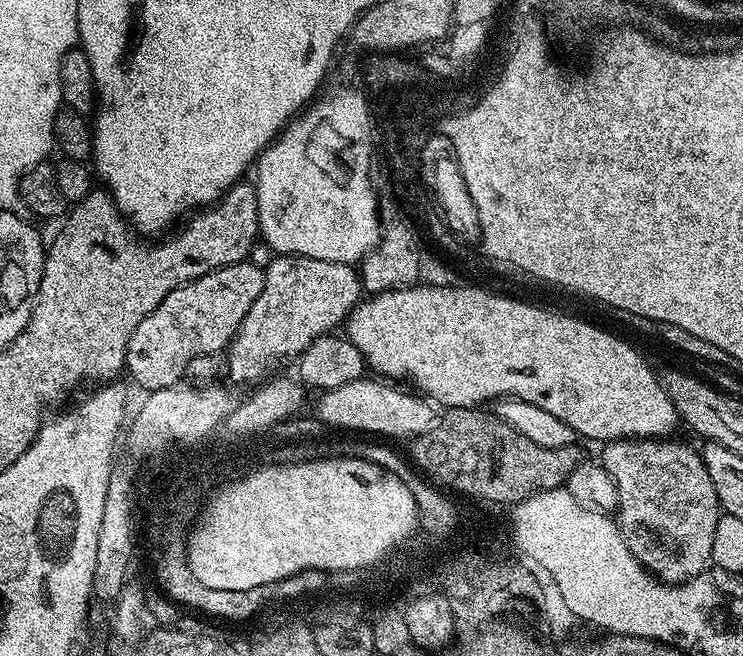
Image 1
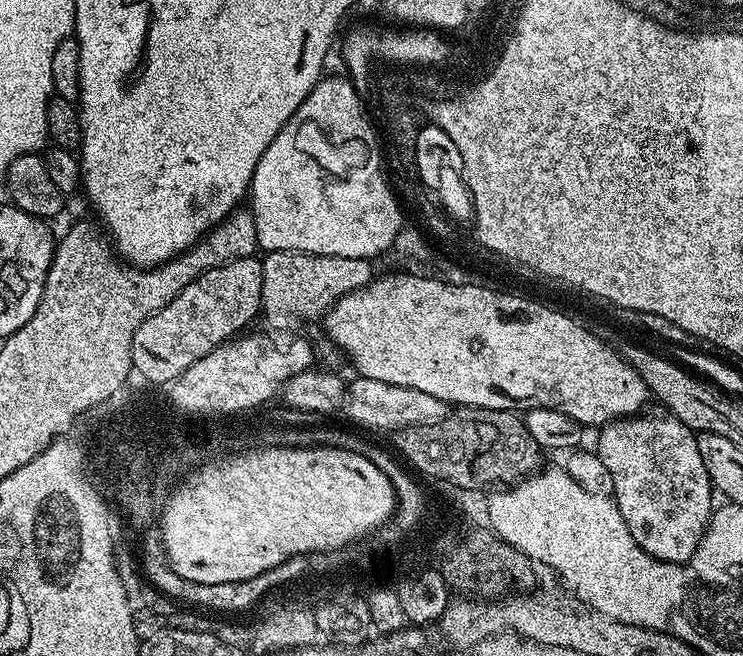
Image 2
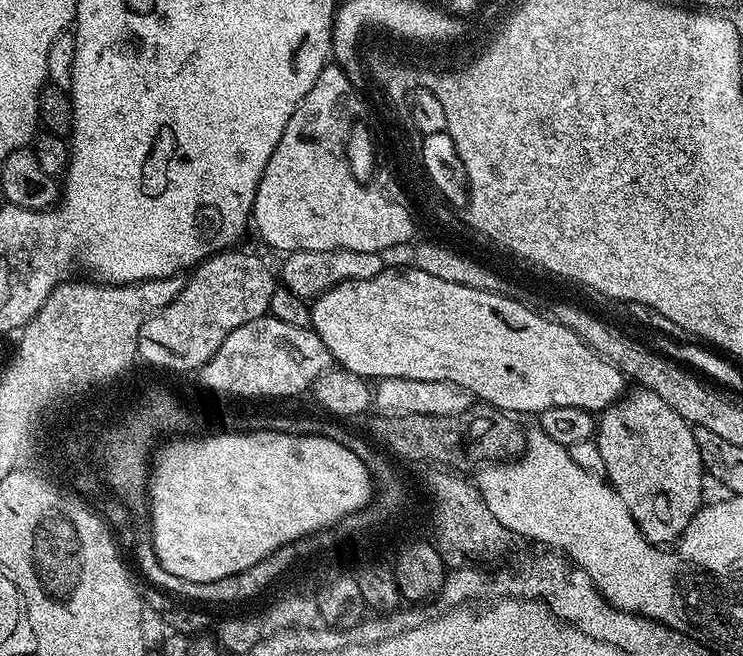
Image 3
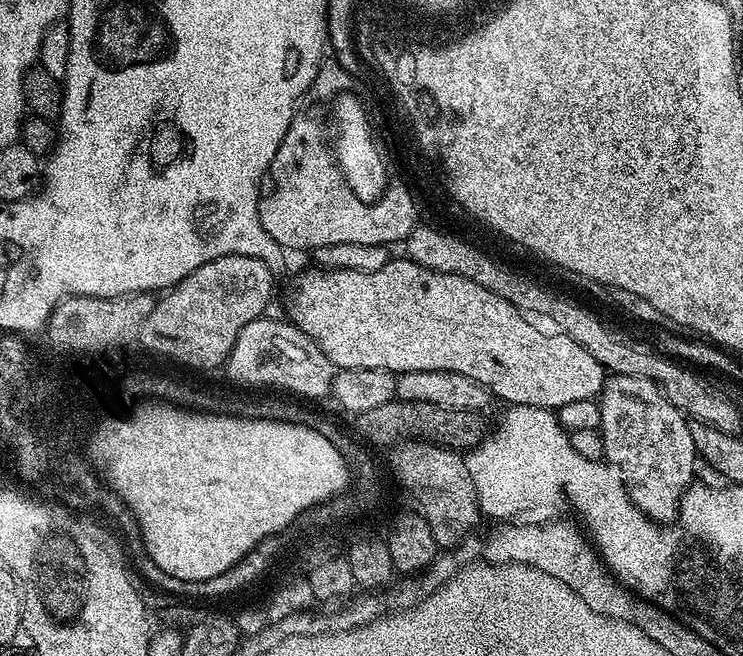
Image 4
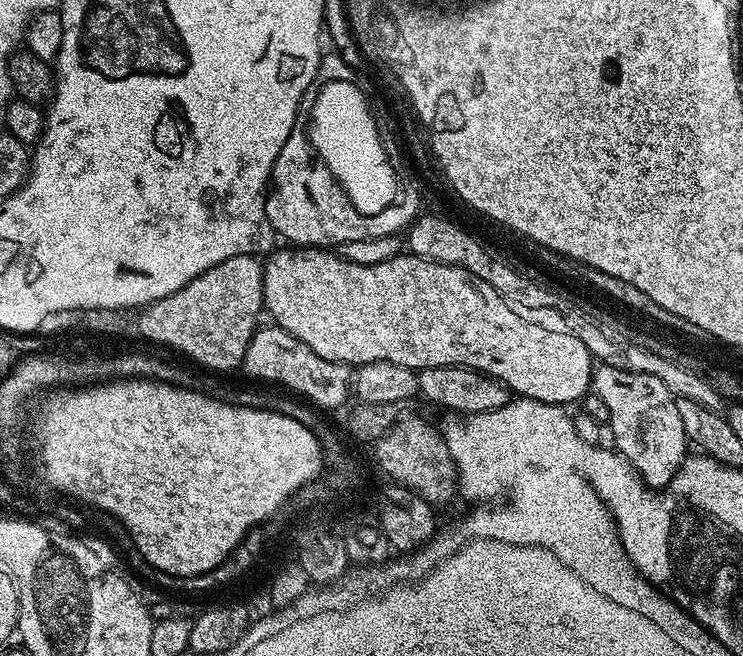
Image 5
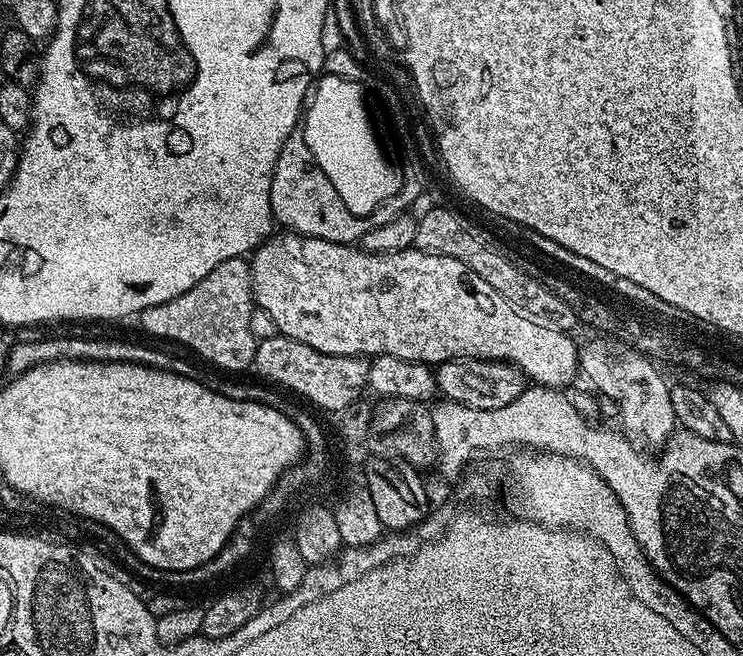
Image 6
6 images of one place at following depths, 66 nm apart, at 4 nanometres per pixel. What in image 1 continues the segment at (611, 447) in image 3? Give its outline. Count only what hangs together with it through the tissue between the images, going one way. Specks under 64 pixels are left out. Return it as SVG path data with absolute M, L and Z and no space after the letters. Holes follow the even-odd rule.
M613 440L603 445L604 450L600 457L600 463L614 478L615 486L618 487L616 516L624 541L645 569L668 584L692 580L707 569L711 563L717 522L722 515L717 490L711 481L710 472L706 470L701 453L675 440Z

